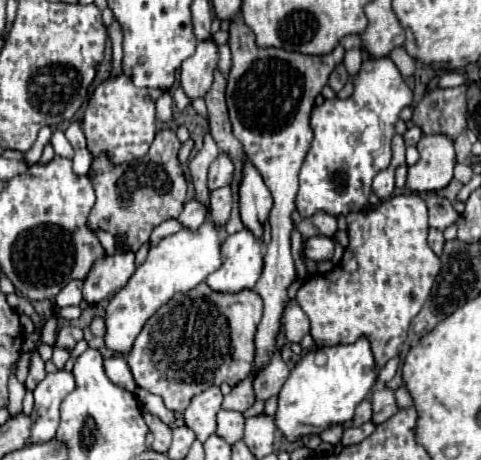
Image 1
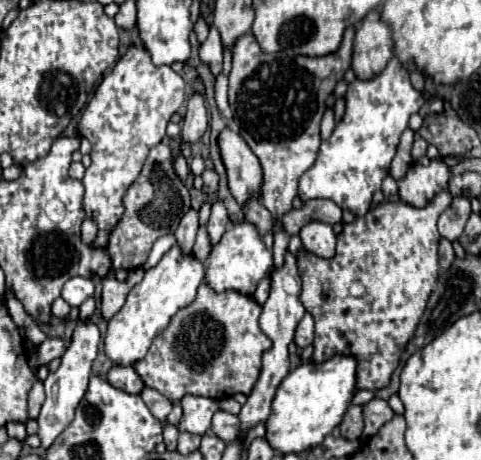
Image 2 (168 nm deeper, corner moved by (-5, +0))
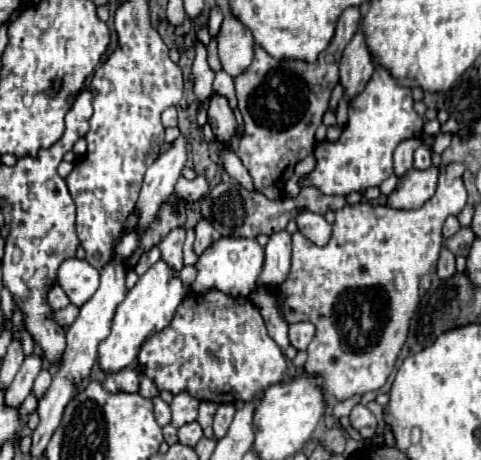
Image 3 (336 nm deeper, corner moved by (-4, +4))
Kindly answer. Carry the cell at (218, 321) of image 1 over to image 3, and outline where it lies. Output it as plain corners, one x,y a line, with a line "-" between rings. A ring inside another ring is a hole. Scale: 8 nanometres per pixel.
208,290
204,294
190,294
178,306
174,320
166,330
154,334
140,350
138,364
142,374
152,378
158,390
168,390
174,396
188,392
198,400
208,400
216,404
228,402
250,402
256,394
262,394
268,386
282,380
286,372
286,360
280,346
268,336
266,324
260,310
250,302
250,298
234,298
220,290

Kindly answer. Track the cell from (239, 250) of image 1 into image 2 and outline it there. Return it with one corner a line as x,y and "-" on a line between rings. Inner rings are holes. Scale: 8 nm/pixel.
233,224
227,228
223,238
213,246
207,262
205,262
205,280
209,288
215,292
237,290
245,296
253,296
261,278
267,276
269,268
273,266
273,254
265,248
257,228
253,224

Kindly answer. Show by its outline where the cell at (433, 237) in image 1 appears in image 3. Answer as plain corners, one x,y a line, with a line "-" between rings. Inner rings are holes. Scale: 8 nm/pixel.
442,246
442,252
440,252
440,258
438,258
438,276
444,280
444,278
450,278
454,274
454,254

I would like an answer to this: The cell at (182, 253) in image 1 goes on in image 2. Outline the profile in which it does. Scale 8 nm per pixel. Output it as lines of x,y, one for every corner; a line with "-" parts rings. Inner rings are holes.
173,246
161,258
161,262
155,268
147,270
143,280
131,288
123,308
109,320
107,334
103,340
105,354
119,366
131,366
139,362
147,354
155,336
159,336
169,326
177,310
189,306
195,300
195,292
203,280
205,280
205,264
201,264
193,256
183,258
179,246

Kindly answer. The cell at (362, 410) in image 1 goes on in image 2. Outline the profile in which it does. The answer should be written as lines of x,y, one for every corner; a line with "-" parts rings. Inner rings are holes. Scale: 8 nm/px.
349,406
339,428
341,428
341,438
345,438
345,440
357,440
361,436
361,430
363,430
361,406

